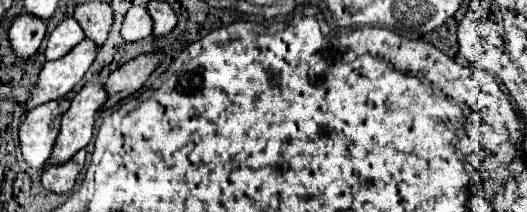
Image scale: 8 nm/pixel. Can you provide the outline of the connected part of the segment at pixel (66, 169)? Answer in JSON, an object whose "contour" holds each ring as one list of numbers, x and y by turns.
{"contour":[[85,149,77,151,69,163,65,165,53,165,53,167,47,167,43,173,41,173,41,181,43,181,43,187,53,191,53,193,67,193,73,189,75,185,75,179,79,175,79,171,83,169,85,165]]}

